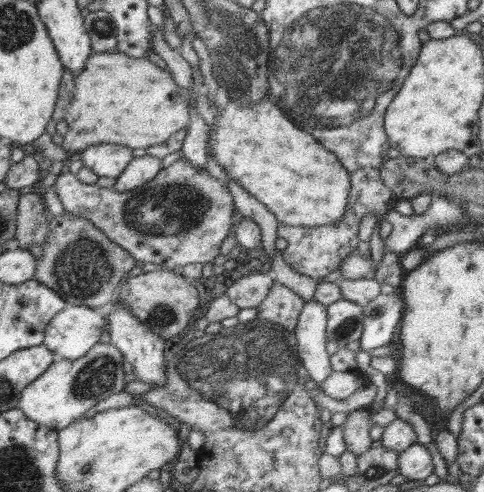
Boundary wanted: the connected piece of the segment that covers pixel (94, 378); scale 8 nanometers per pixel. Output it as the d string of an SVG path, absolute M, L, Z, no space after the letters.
M98 342L80 359L56 358L50 367L29 383L21 393L17 408L30 420L45 427L61 430L82 419L99 401L120 393L127 385L122 352L111 342Z

